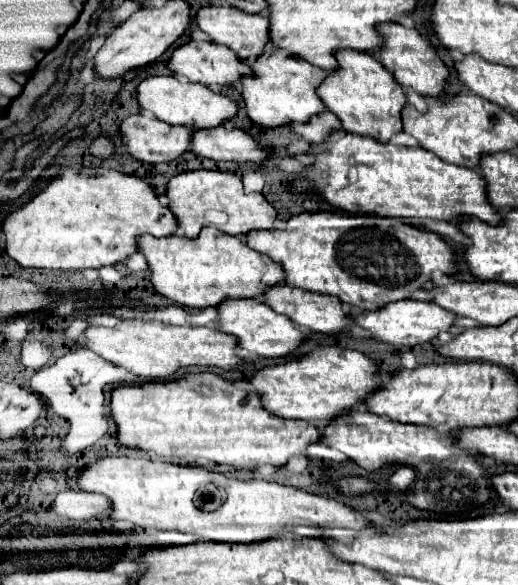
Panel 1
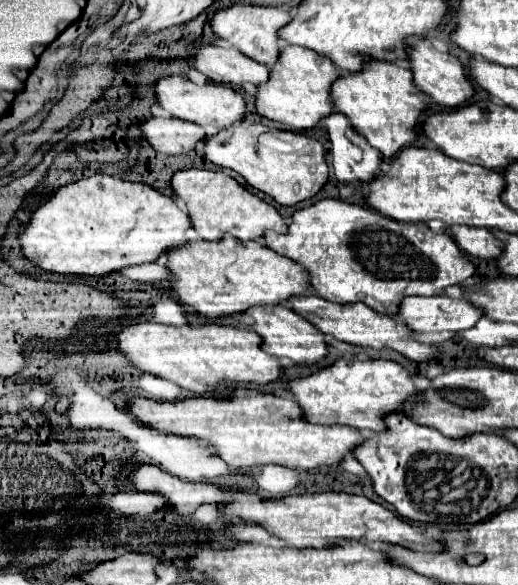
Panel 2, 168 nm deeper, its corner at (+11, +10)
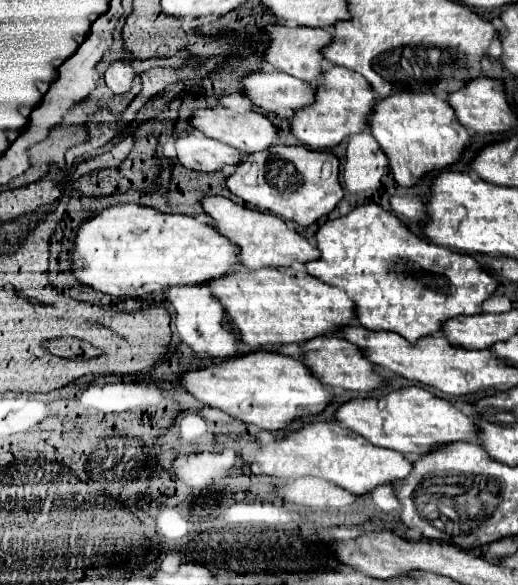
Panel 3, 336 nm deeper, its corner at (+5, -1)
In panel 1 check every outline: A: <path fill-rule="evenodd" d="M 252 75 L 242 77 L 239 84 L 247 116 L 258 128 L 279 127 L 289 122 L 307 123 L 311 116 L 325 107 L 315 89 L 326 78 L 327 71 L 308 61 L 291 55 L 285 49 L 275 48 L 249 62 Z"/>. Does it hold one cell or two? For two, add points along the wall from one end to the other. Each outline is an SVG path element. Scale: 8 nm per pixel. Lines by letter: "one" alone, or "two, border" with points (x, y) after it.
A: one

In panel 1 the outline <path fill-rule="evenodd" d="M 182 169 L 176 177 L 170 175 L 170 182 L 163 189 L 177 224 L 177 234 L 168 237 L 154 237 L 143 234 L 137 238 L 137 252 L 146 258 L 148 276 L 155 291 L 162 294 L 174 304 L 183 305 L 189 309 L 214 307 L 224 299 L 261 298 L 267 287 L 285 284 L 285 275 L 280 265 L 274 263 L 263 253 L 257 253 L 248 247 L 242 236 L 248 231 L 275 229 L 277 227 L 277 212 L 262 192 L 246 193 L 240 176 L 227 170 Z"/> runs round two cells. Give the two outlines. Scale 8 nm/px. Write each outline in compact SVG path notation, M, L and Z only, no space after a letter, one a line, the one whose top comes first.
M182 169L176 177L170 175L170 182L163 189L177 224L177 235L195 238L202 227L214 227L225 234L241 238L248 231L275 229L277 227L277 212L262 192L246 193L240 176L227 170Z
M202 227L195 238L143 234L137 238L137 252L146 258L148 276L155 291L174 304L192 310L216 308L216 304L227 298L261 298L267 287L285 284L280 265L248 247L242 237L225 234L214 227Z

